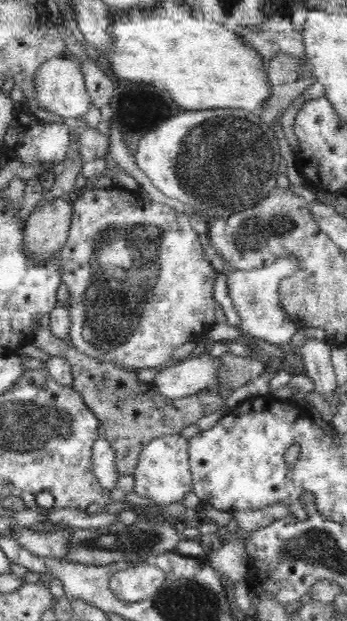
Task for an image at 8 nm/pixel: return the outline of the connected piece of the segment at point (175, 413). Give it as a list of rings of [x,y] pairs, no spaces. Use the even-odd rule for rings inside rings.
[[[37,325],[36,337],[33,344],[44,353],[52,356],[63,356],[69,359],[73,365],[77,361],[77,373],[85,371],[81,379],[74,379],[73,388],[77,390],[85,404],[97,414],[101,422],[105,438],[115,448],[115,460],[117,468],[121,472],[116,489],[123,491],[134,490],[135,480],[133,473],[137,469],[141,451],[157,437],[165,434],[176,434],[183,431],[183,427],[197,423],[201,417],[219,410],[227,403],[227,396],[215,390],[199,392],[195,395],[170,398],[165,396],[156,385],[144,383],[139,379],[137,371],[125,371],[123,367],[117,367],[115,362],[109,361],[109,367],[105,363],[97,365],[97,358],[87,355],[77,349],[69,340],[59,339],[47,327]],[[109,389],[109,391],[107,391]]]

